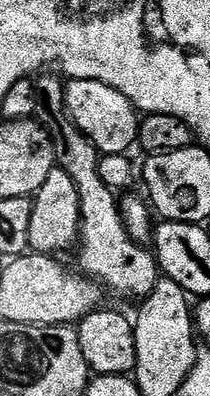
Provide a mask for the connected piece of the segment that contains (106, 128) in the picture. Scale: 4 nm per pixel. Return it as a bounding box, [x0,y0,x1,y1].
[63,79,140,155]

